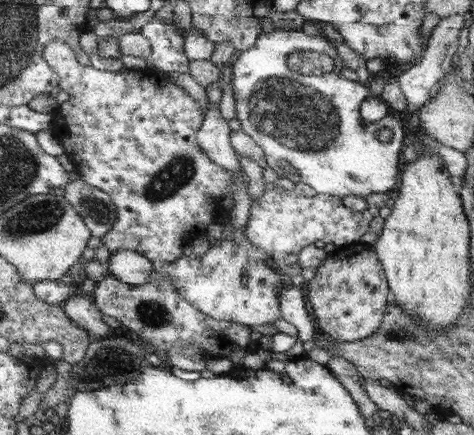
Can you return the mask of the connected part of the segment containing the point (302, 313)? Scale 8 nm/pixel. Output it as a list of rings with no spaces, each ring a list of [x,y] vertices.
[[[291,283],[284,286],[278,299],[281,300],[283,319],[298,330],[299,341],[307,342],[315,336],[315,322],[309,314],[307,300],[305,300],[305,288],[295,288]]]

